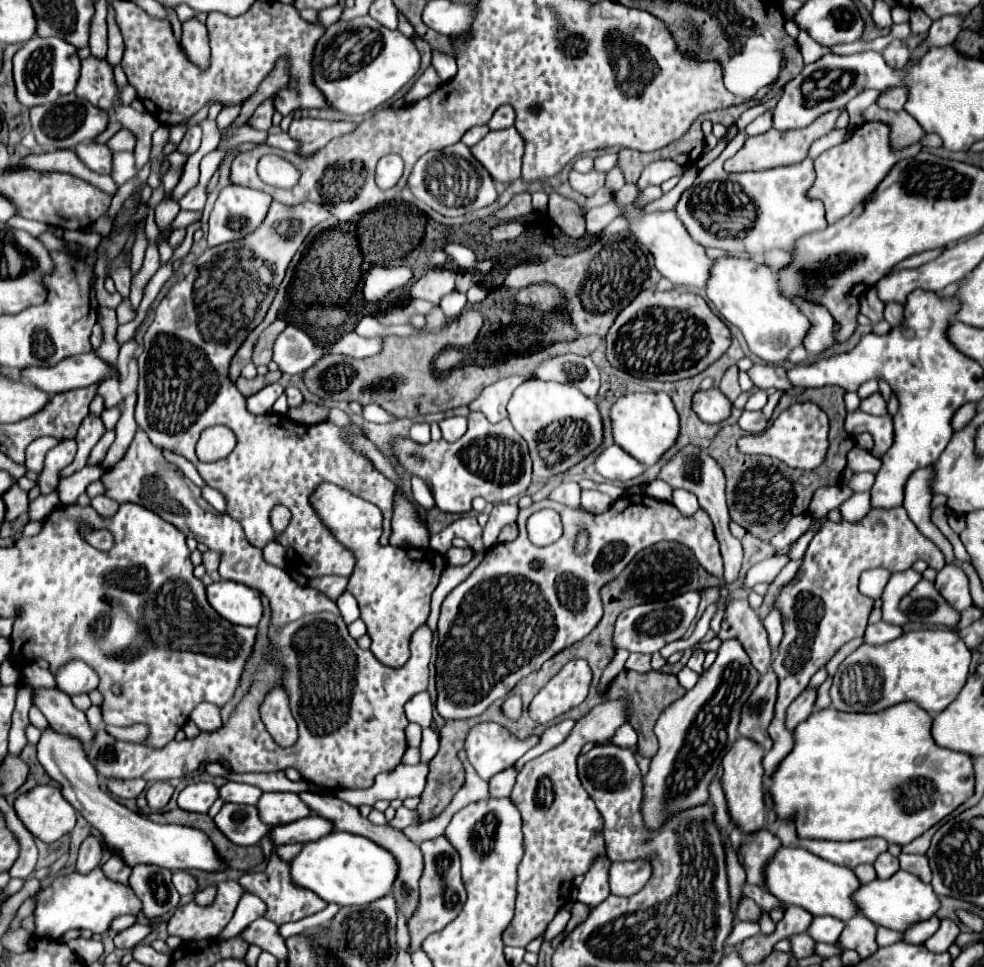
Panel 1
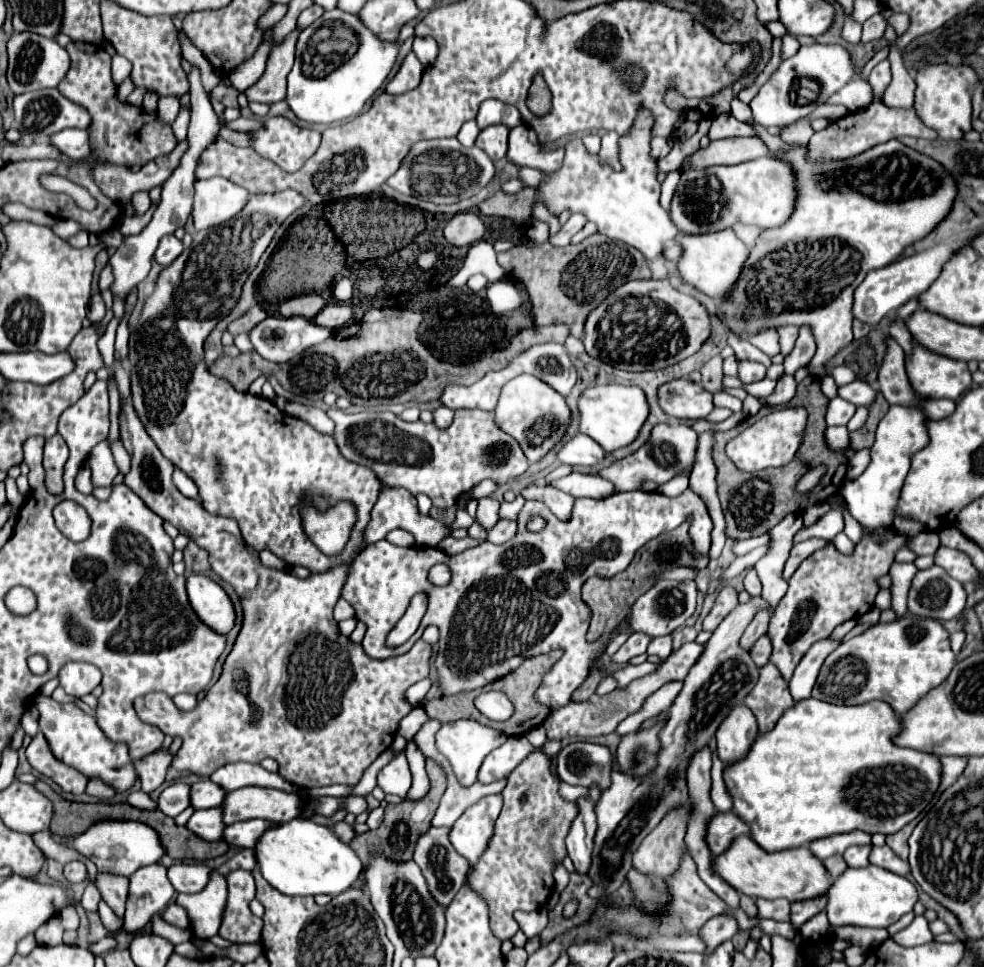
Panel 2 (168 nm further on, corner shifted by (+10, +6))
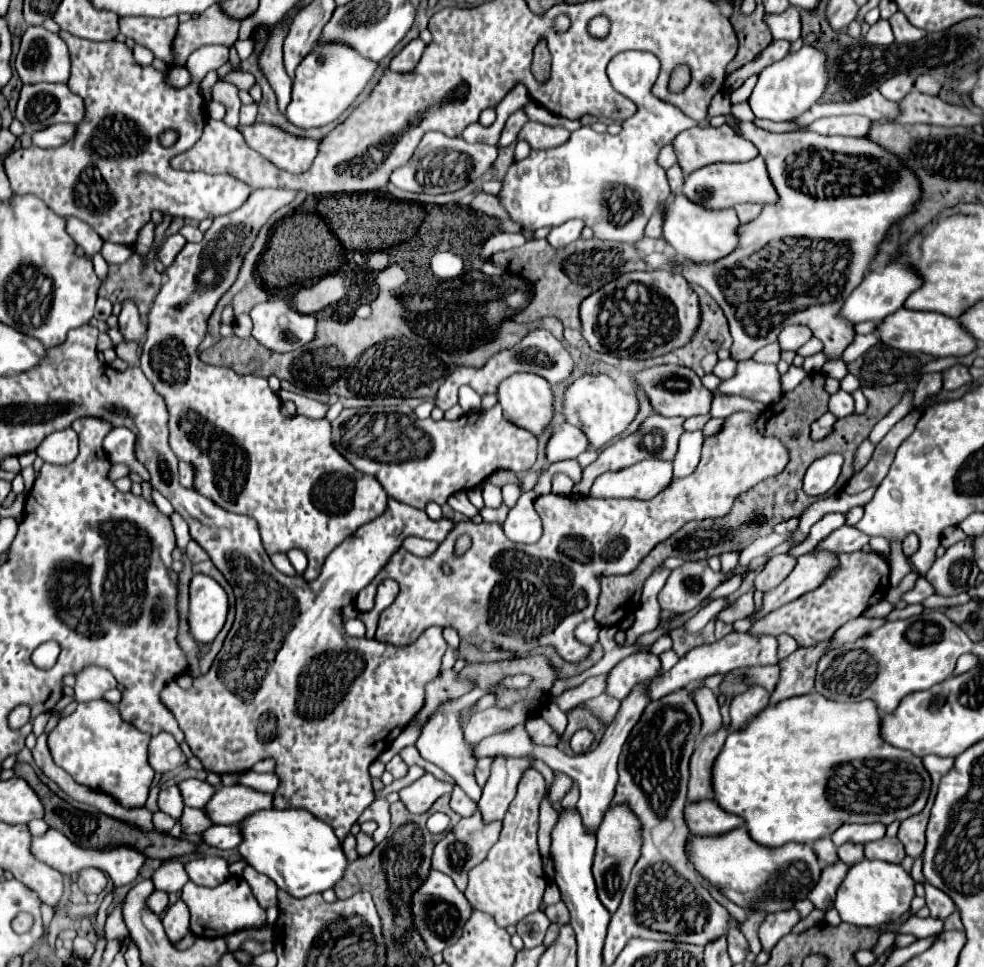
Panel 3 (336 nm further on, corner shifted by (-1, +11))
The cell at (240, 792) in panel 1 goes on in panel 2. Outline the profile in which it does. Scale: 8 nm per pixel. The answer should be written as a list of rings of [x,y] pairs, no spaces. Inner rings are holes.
[[[209,779],[205,781],[199,781],[199,783],[193,783],[191,785],[191,807],[193,809],[211,809],[211,807],[219,807],[223,797],[225,797],[225,791],[211,783]]]

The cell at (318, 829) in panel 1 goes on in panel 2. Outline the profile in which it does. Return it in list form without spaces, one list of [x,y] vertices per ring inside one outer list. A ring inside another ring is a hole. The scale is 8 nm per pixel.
[[[263,819],[233,823],[233,825],[225,827],[223,841],[229,845],[235,845],[239,849],[247,849],[247,847],[253,847],[257,843],[257,837],[261,837],[261,833],[269,827],[273,827],[273,823],[263,821]]]

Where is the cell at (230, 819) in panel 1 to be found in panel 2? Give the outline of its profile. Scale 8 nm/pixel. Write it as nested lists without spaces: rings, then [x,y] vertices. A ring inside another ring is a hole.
[[[219,807],[215,809],[201,809],[191,815],[185,827],[205,841],[221,841],[221,833],[225,829],[223,813]]]

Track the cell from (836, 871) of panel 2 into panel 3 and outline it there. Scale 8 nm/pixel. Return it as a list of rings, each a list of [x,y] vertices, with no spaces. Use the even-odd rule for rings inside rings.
[[[824,838],[824,840],[816,840],[814,842],[814,850],[818,854],[818,860],[822,866],[832,866],[834,862],[838,862],[838,852],[836,852],[836,846],[832,844],[830,838]]]

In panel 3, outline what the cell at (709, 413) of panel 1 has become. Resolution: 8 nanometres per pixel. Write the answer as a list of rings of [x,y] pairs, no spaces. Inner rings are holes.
[[[654,366],[648,368],[644,372],[640,372],[636,376],[638,384],[644,388],[644,392],[648,394],[654,410],[662,416],[698,416],[698,414],[708,414],[710,412],[710,404],[714,394],[702,384],[700,376],[696,376],[694,370],[684,368],[684,366]]]

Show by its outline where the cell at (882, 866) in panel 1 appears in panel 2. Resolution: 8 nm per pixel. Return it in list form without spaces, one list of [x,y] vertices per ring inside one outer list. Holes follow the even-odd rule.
[[[871,845],[849,847],[843,853],[843,859],[845,859],[847,867],[867,867],[869,865],[869,853],[871,853]]]

